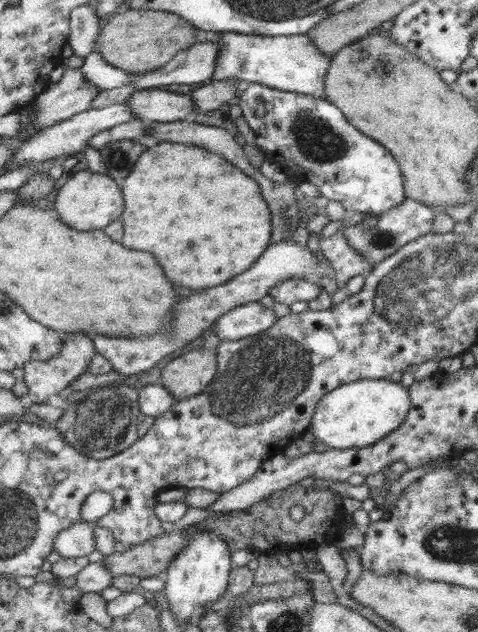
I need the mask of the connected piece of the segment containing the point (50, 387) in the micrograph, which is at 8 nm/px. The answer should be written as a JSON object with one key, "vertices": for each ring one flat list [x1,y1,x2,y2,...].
{"vertices":[[68,332,64,337,62,350,59,355,53,357,49,361,33,360,25,364,23,381,28,388,26,400,33,404,42,404,45,399,53,397,53,395,67,392,71,389,71,385,75,383,89,369,89,363,93,359,93,355,97,353,96,345,89,335,83,333]]}

